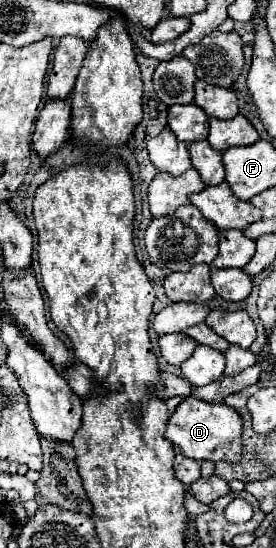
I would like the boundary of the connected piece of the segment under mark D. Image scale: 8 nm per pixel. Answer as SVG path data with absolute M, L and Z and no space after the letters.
M186 397L168 419L164 437L182 447L182 453L196 461L228 461L236 463L242 455L242 419L224 403L206 403Z

